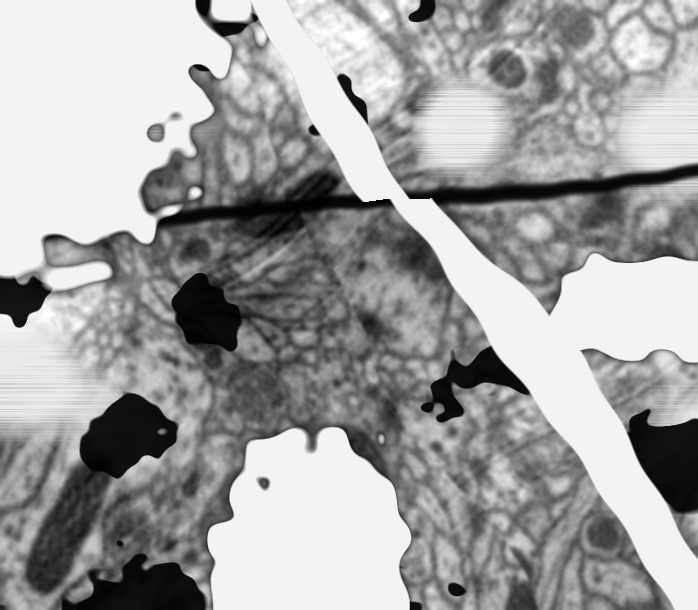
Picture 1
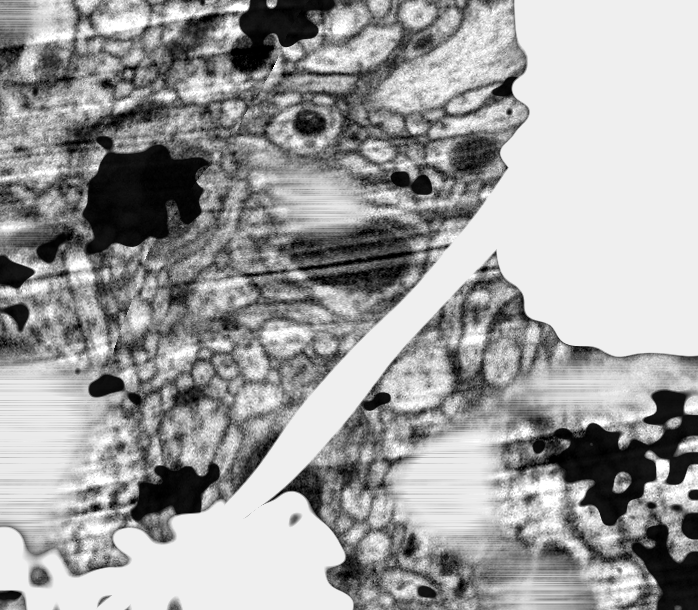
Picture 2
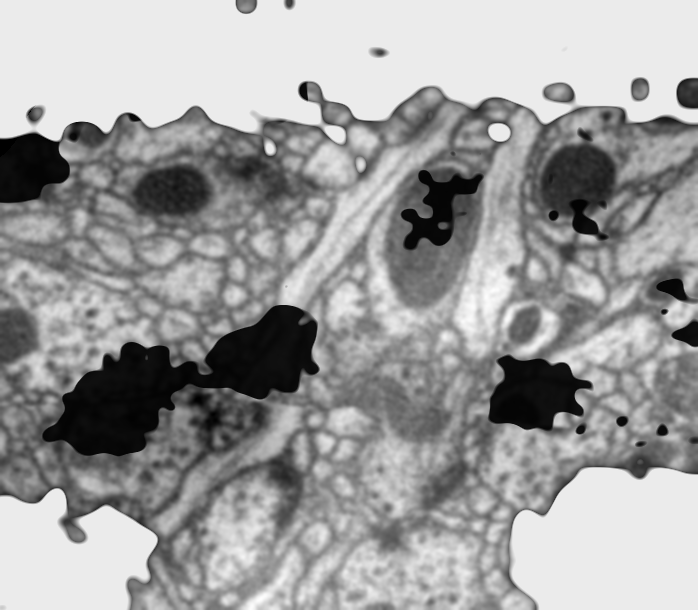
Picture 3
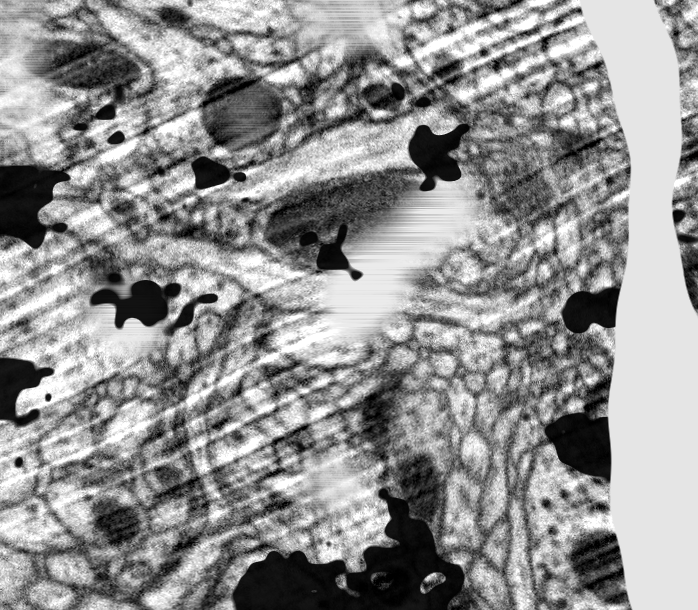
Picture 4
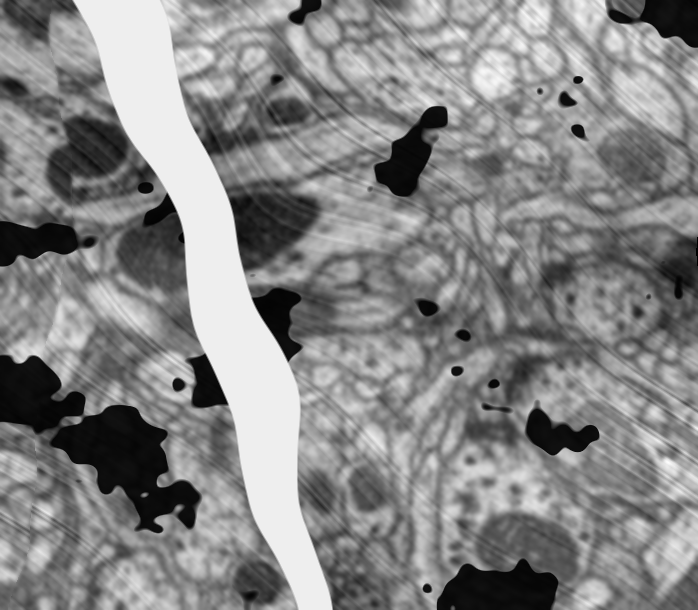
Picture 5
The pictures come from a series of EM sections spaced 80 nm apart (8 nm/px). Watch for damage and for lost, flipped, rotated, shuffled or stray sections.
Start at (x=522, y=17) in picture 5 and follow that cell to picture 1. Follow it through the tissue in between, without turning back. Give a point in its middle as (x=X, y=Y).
(x=687, y=5)

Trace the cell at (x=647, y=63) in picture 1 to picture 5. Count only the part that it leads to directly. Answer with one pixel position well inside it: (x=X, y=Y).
(x=495, y=75)

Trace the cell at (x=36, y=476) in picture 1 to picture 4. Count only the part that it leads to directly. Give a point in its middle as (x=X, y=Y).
(x=136, y=422)

